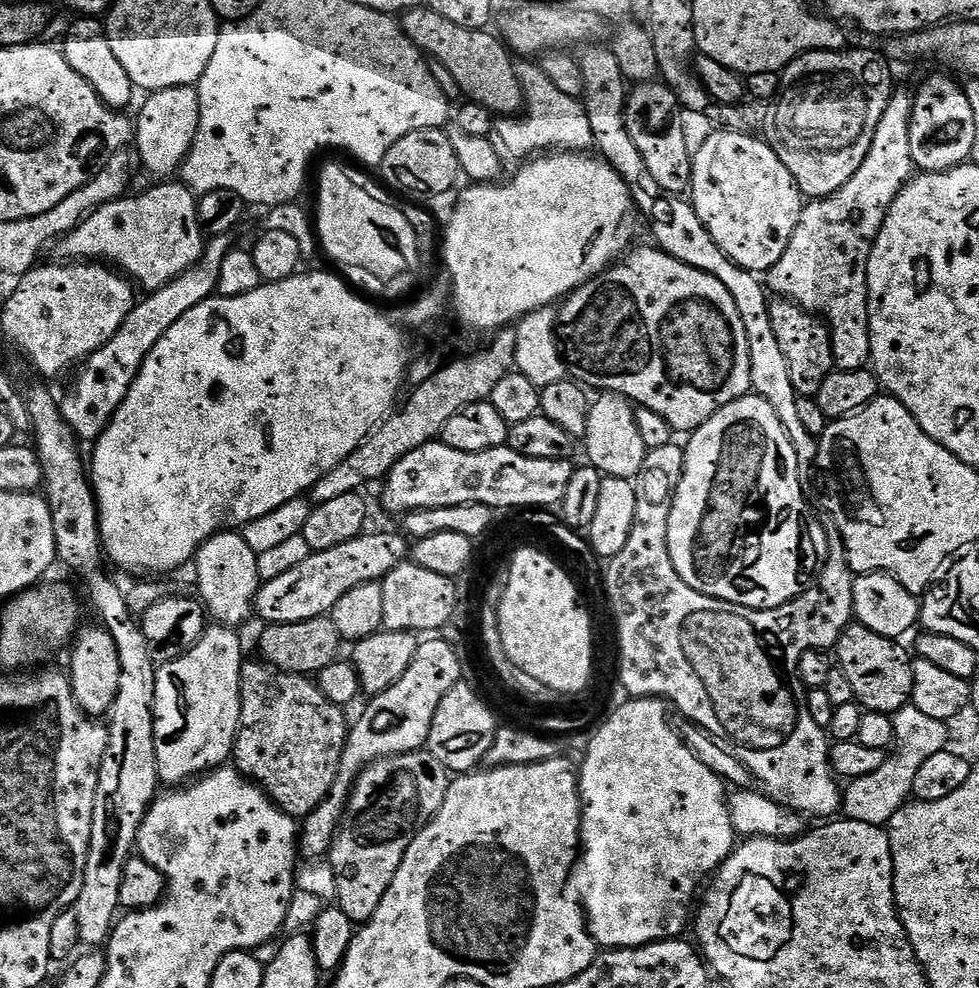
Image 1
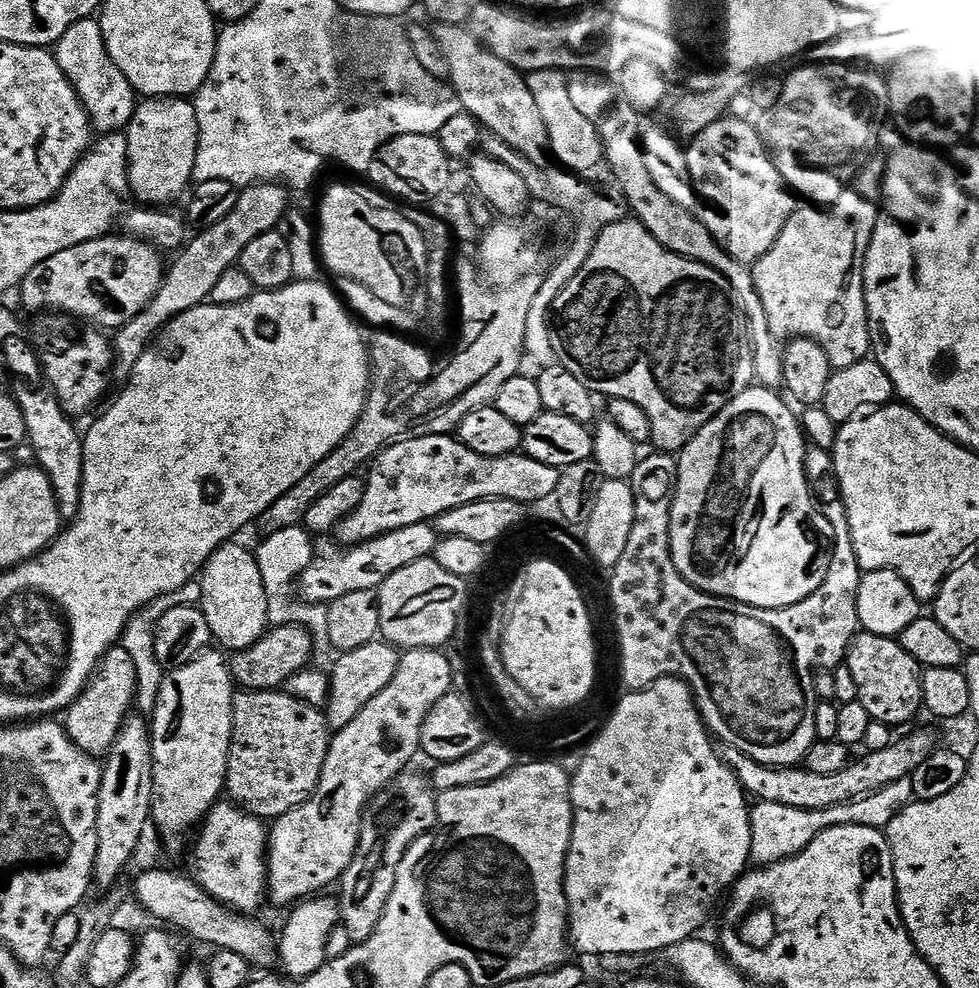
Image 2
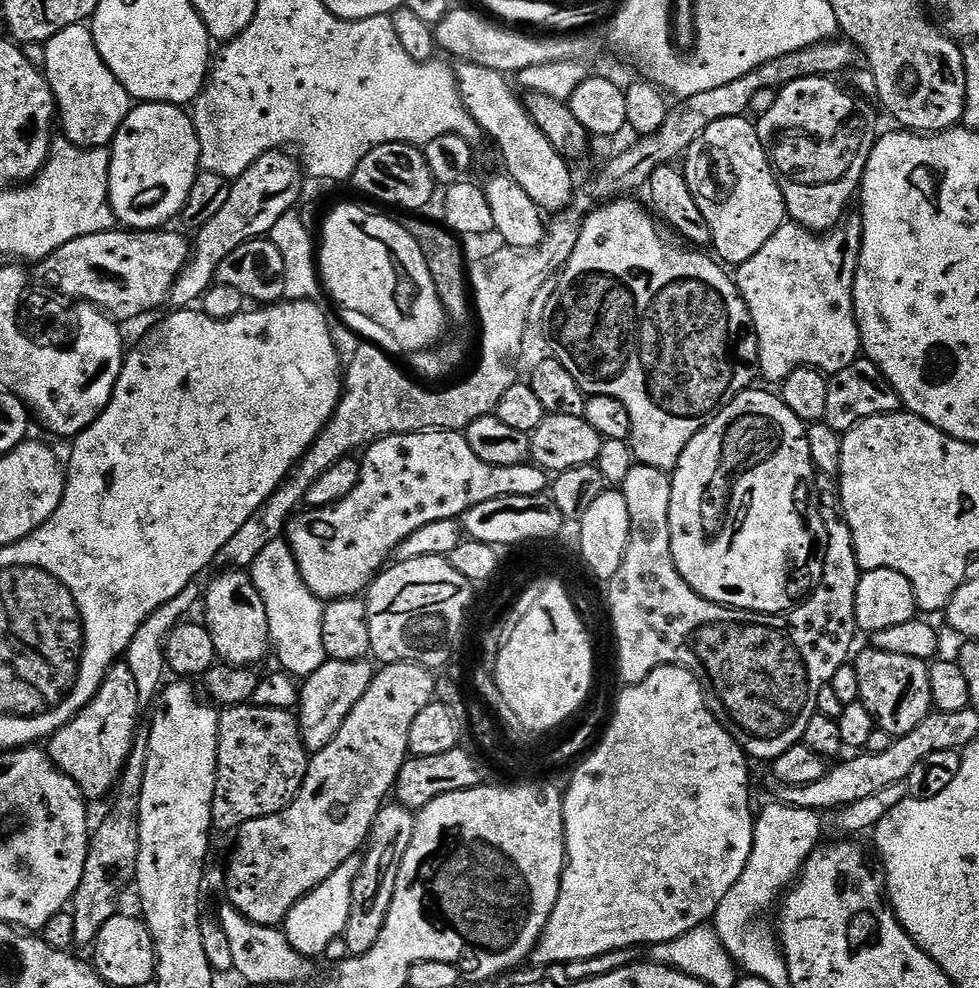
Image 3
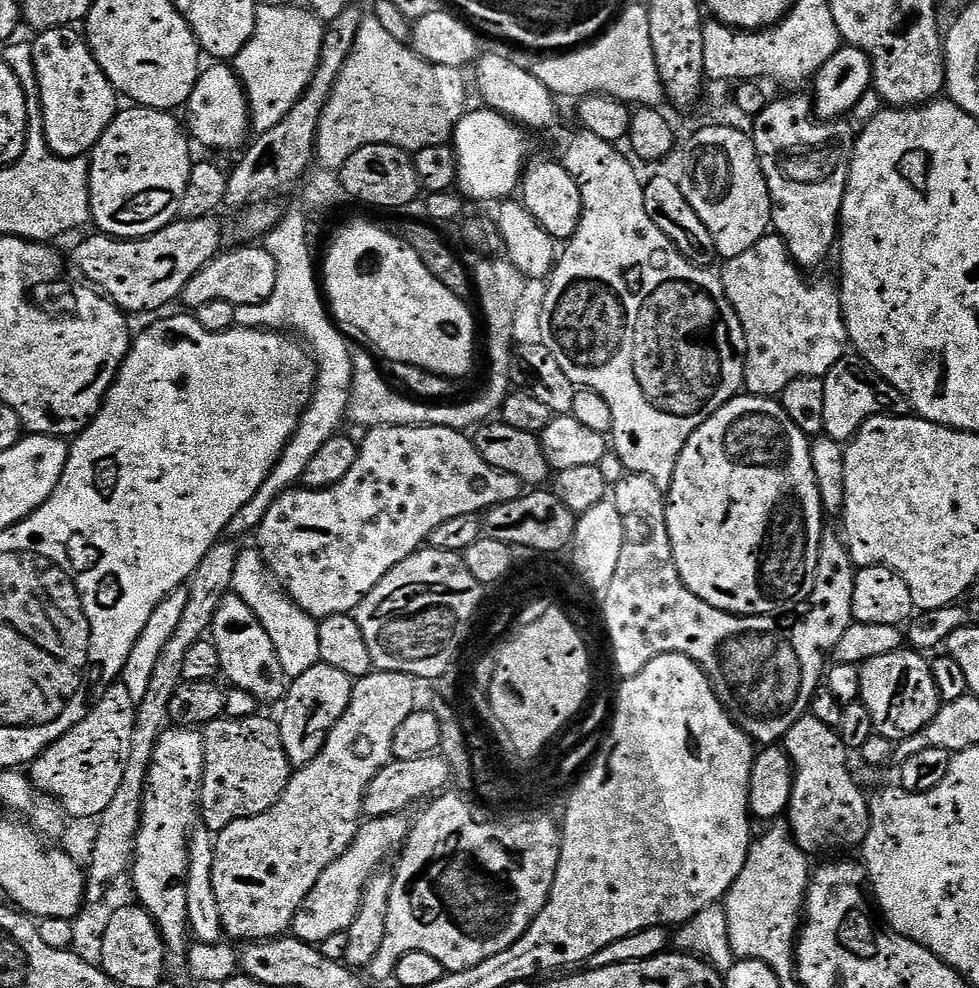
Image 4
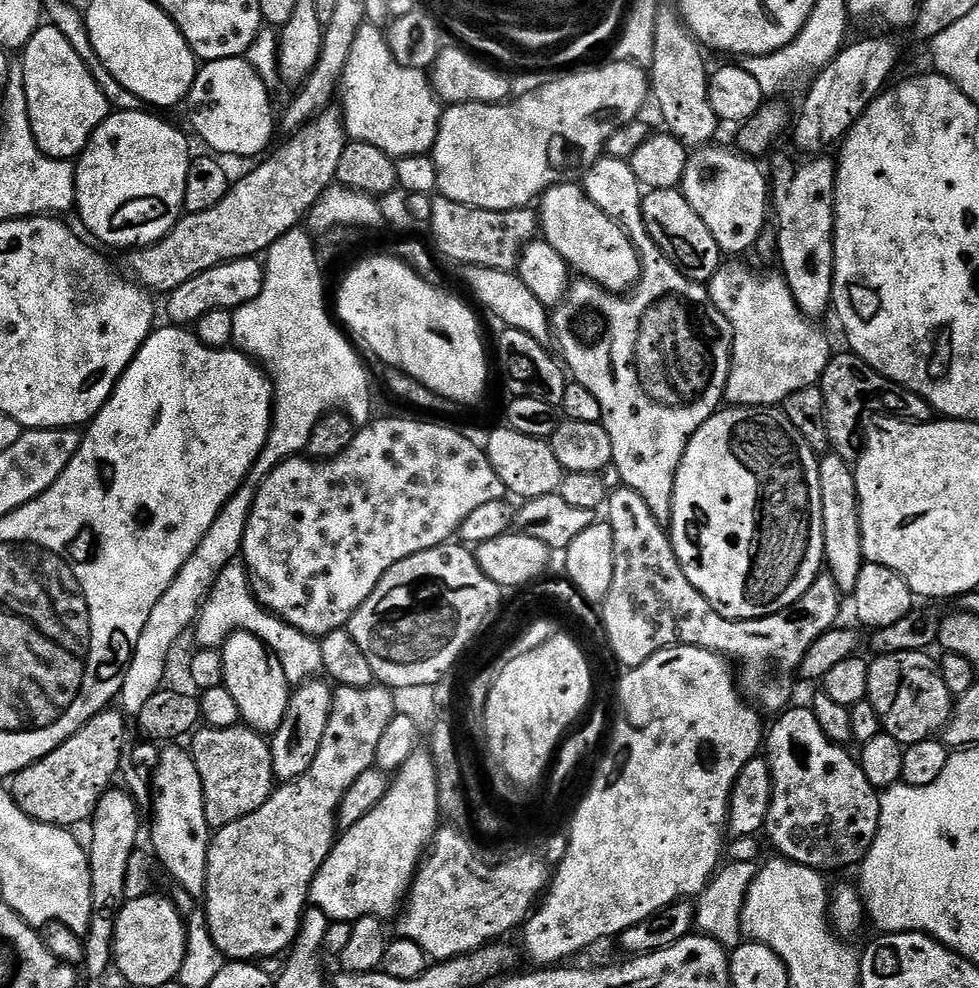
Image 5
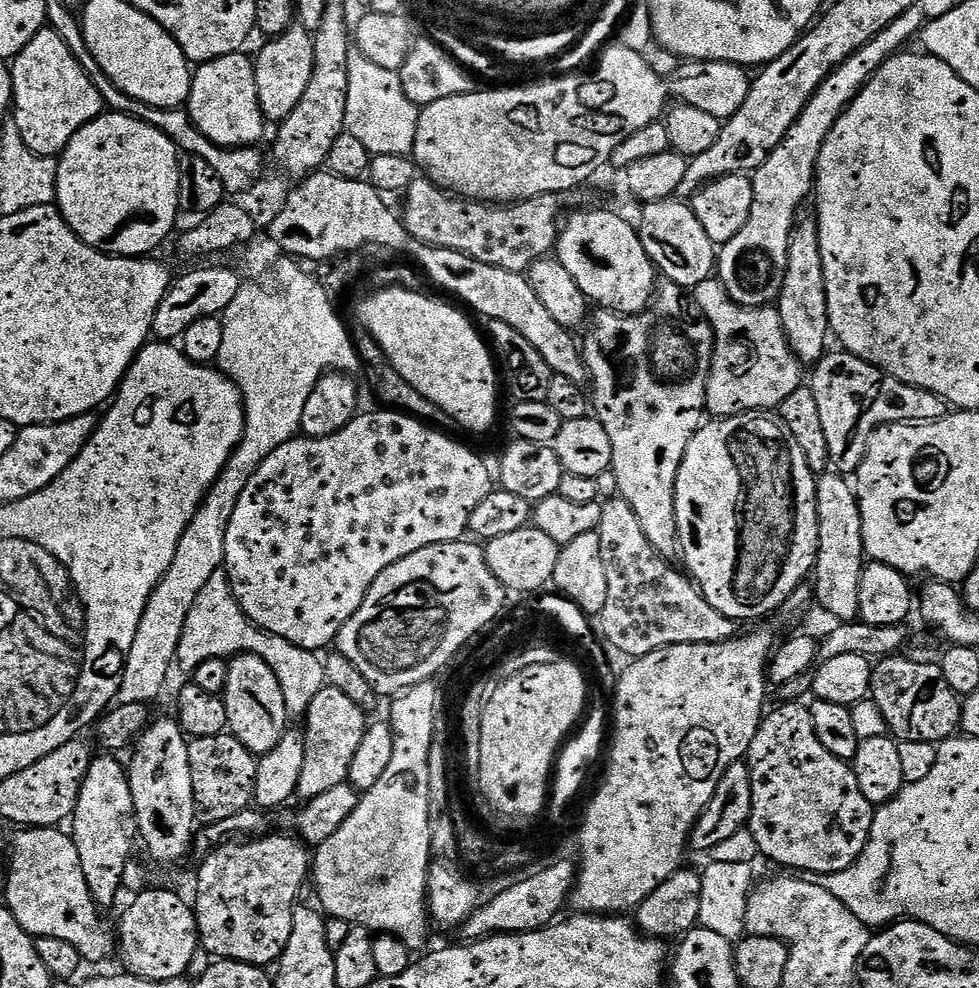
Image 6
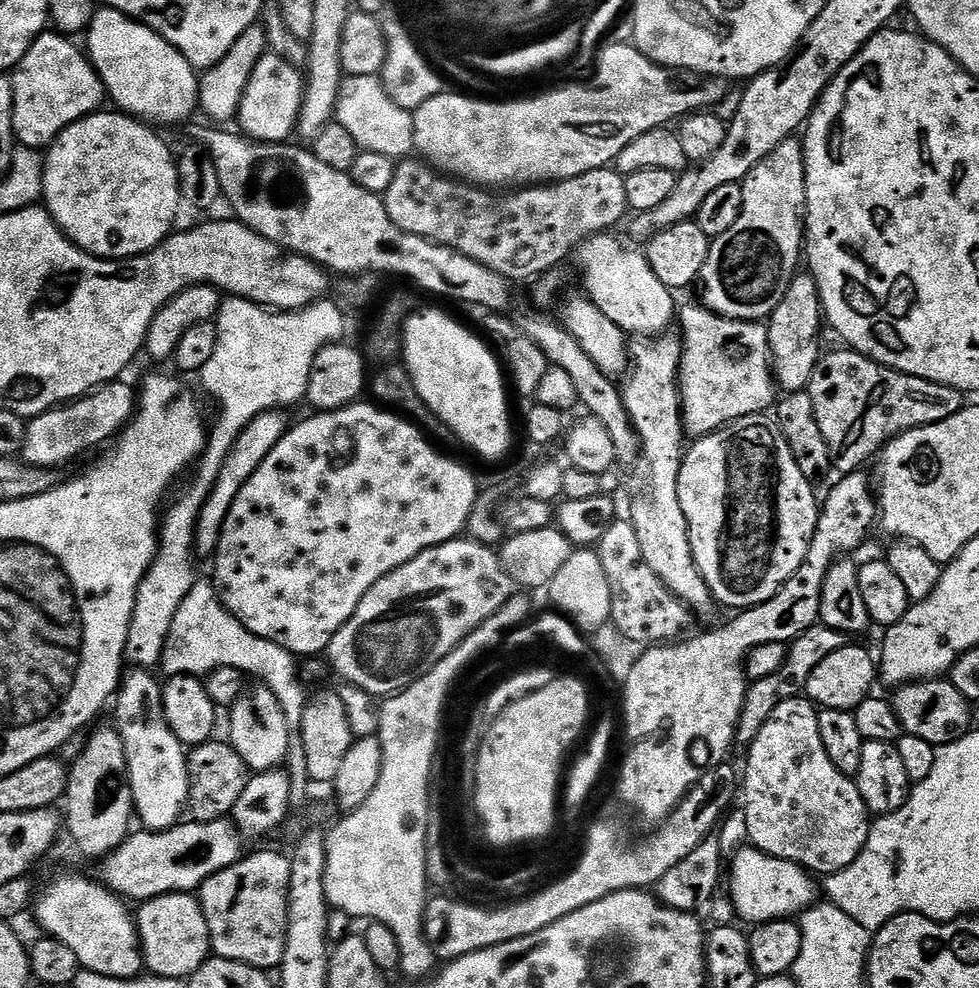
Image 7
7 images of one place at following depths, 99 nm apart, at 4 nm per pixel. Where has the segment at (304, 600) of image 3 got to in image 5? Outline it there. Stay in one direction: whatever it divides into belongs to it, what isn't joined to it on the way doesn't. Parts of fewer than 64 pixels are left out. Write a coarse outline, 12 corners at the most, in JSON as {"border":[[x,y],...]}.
{"border":[[243,563],[226,565],[200,606],[200,648],[254,634],[289,685],[319,677],[317,637],[263,608]]}

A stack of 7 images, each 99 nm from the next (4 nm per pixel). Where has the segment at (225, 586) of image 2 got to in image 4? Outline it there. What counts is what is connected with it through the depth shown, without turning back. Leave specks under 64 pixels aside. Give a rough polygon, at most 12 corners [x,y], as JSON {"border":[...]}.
{"border":[[228,594],[210,639],[223,679],[261,705],[290,683],[250,606]]}

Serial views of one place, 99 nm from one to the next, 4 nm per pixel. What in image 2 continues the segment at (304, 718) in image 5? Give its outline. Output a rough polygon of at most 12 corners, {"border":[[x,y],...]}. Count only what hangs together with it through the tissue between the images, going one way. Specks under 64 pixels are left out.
{"border":[[384,640],[339,653],[328,677],[329,729],[354,722],[390,684],[399,651]]}

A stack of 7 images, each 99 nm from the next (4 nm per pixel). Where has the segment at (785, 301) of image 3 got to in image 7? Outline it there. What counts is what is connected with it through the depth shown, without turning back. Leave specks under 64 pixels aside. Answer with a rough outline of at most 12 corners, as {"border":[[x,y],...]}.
{"border":[[679,309],[689,437],[777,403],[767,323]]}

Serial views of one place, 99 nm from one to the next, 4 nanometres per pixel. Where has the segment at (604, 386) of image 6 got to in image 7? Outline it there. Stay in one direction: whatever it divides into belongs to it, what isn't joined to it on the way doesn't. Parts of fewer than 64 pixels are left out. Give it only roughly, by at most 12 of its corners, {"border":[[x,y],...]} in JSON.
{"border":[[637,343],[622,380],[644,485],[630,519],[646,566],[704,626],[694,562],[678,474],[684,346]]}

